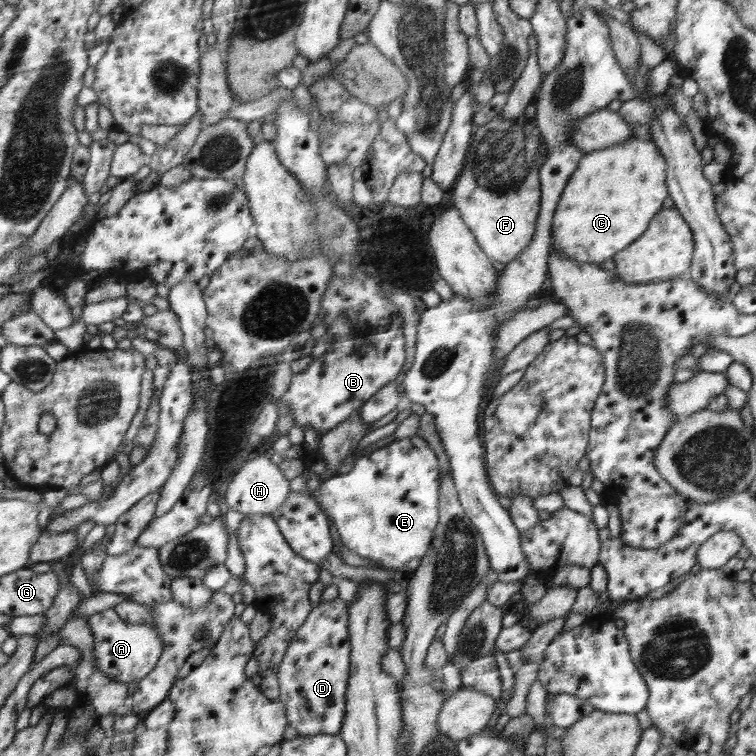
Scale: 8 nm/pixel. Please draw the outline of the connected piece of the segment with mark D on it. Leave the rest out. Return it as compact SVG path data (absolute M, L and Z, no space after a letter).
M339 597L313 607L304 624L296 631L276 670L279 700L284 703L288 726L296 728L298 736L339 734L346 710L346 689L350 678L350 638L348 638L348 602Z

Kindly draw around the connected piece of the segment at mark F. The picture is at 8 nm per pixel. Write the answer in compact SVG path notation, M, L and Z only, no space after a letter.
M500 113L490 122L476 126L473 137L464 158L465 163L461 175L453 186L452 196L454 206L461 211L469 229L476 235L477 242L482 251L490 259L499 263L510 263L522 254L531 244L536 233L537 218L540 216L540 182L538 182L539 169L536 163L536 140L532 135L533 125L528 123L523 115L514 122L500 120Z

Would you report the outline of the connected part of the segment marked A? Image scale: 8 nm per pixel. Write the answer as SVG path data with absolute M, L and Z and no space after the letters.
M111 609L89 618L96 637L96 650L90 661L116 682L128 685L131 693L149 672L154 670L163 651L160 631L152 623L127 623L118 611Z

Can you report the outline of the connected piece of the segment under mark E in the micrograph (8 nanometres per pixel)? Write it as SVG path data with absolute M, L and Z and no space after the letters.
M419 435L400 440L390 440L372 447L356 460L350 472L334 475L323 481L316 492L311 492L316 503L326 510L326 515L334 522L342 544L356 552L358 556L378 562L377 567L412 574L420 566L426 554L432 534L438 526L438 502L440 502L440 470L434 450L428 448L426 441Z

